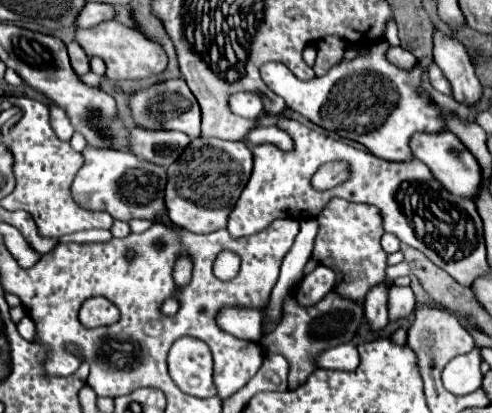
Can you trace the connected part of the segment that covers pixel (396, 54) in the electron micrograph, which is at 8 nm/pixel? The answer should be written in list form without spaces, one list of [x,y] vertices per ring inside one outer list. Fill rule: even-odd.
[[[391,47],[391,49],[387,51],[387,59],[389,59],[395,67],[399,67],[399,69],[403,69],[403,71],[409,71],[409,69],[413,69],[413,67],[417,65],[417,59],[413,57],[413,53],[409,53],[409,51],[403,49],[403,47]]]

